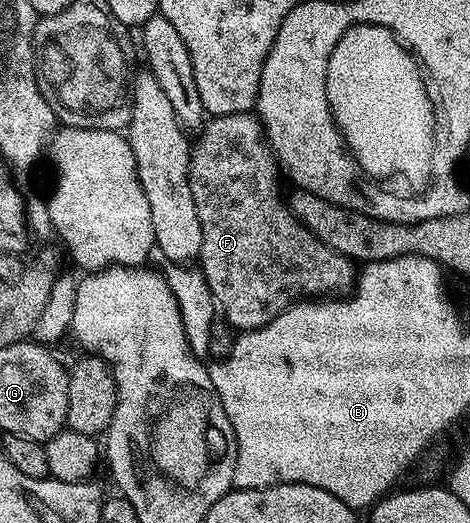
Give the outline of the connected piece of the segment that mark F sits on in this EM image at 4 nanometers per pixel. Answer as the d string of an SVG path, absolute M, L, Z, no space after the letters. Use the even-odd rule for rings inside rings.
M239 112L229 116L213 116L199 129L196 142L190 152L188 161L188 185L190 194L194 194L194 206L198 210L198 222L202 226L202 250L198 257L198 265L204 271L203 283L212 291L214 299L220 303L223 319L227 320L236 330L251 330L261 328L271 322L280 312L285 312L293 304L303 301L305 298L340 298L353 291L358 279L358 268L348 257L330 250L316 236L310 235L302 227L299 220L288 210L288 205L280 200L280 180L282 181L282 169L276 162L276 156L264 135L264 125L260 123L259 115L252 112Z

